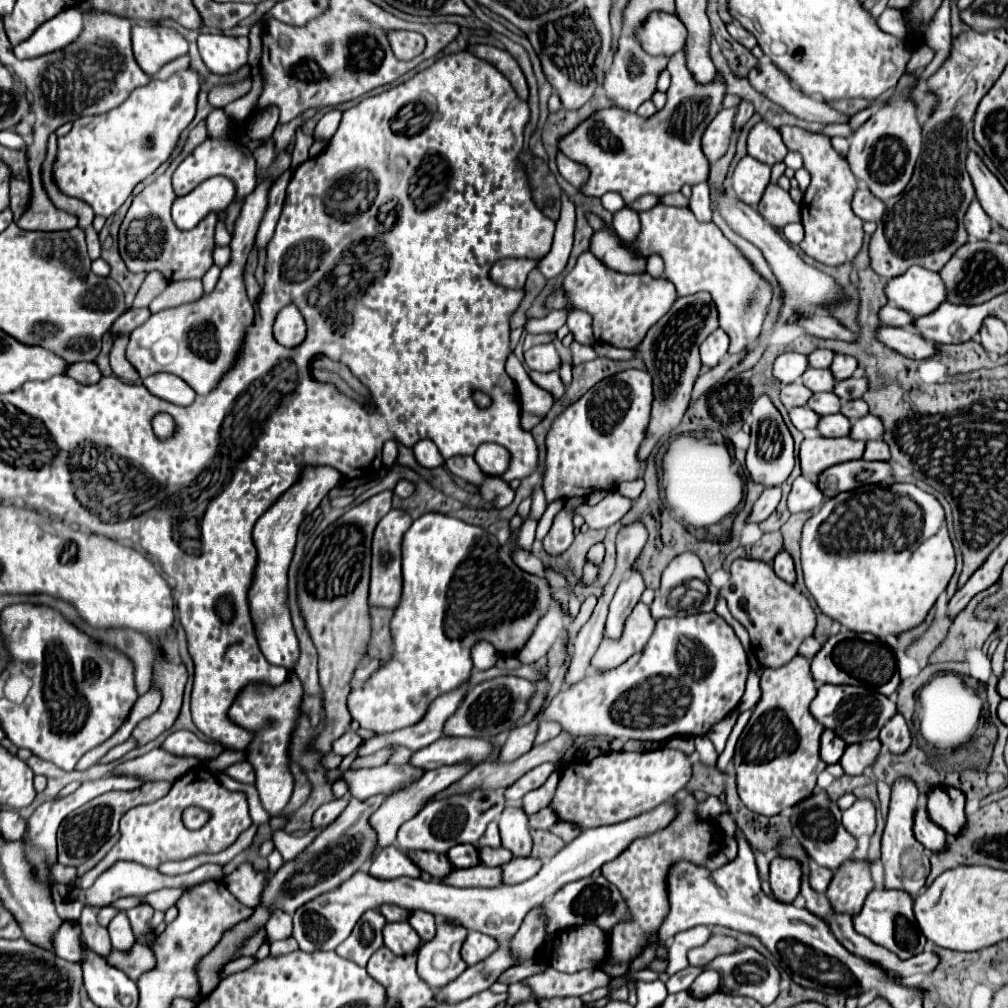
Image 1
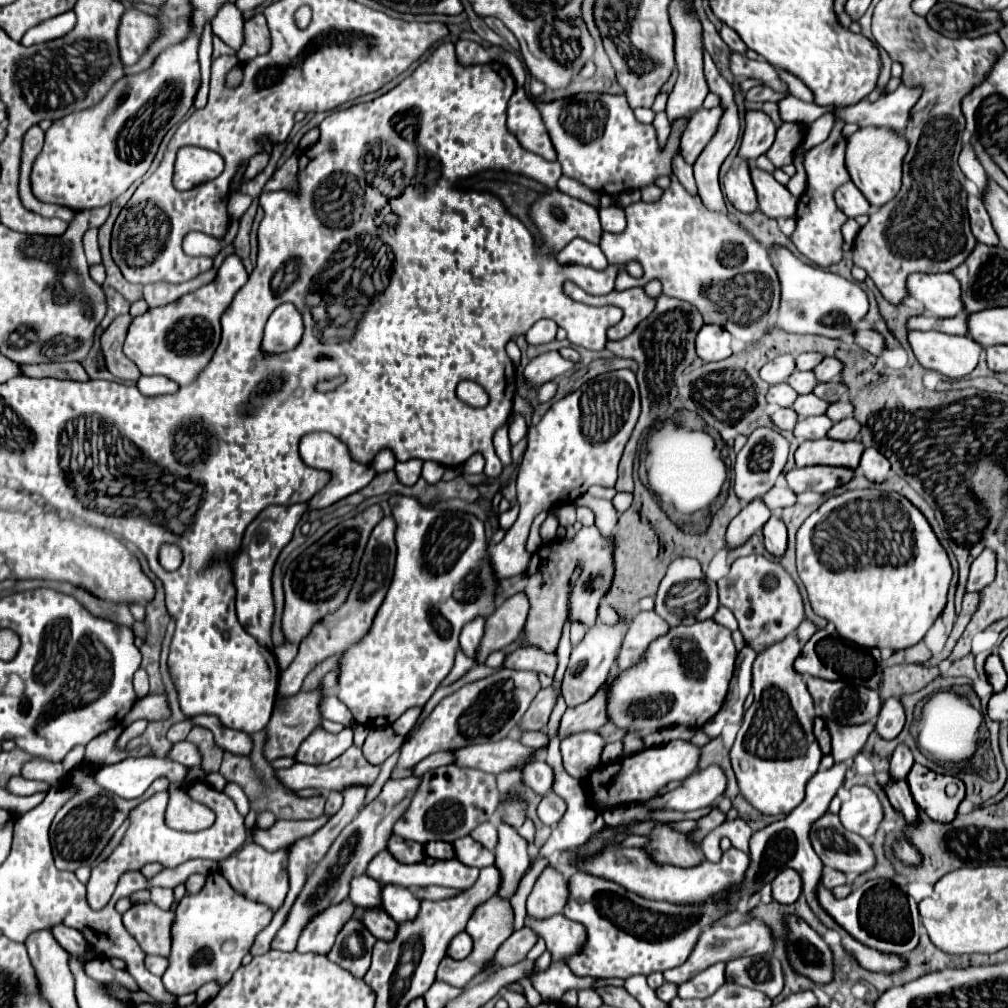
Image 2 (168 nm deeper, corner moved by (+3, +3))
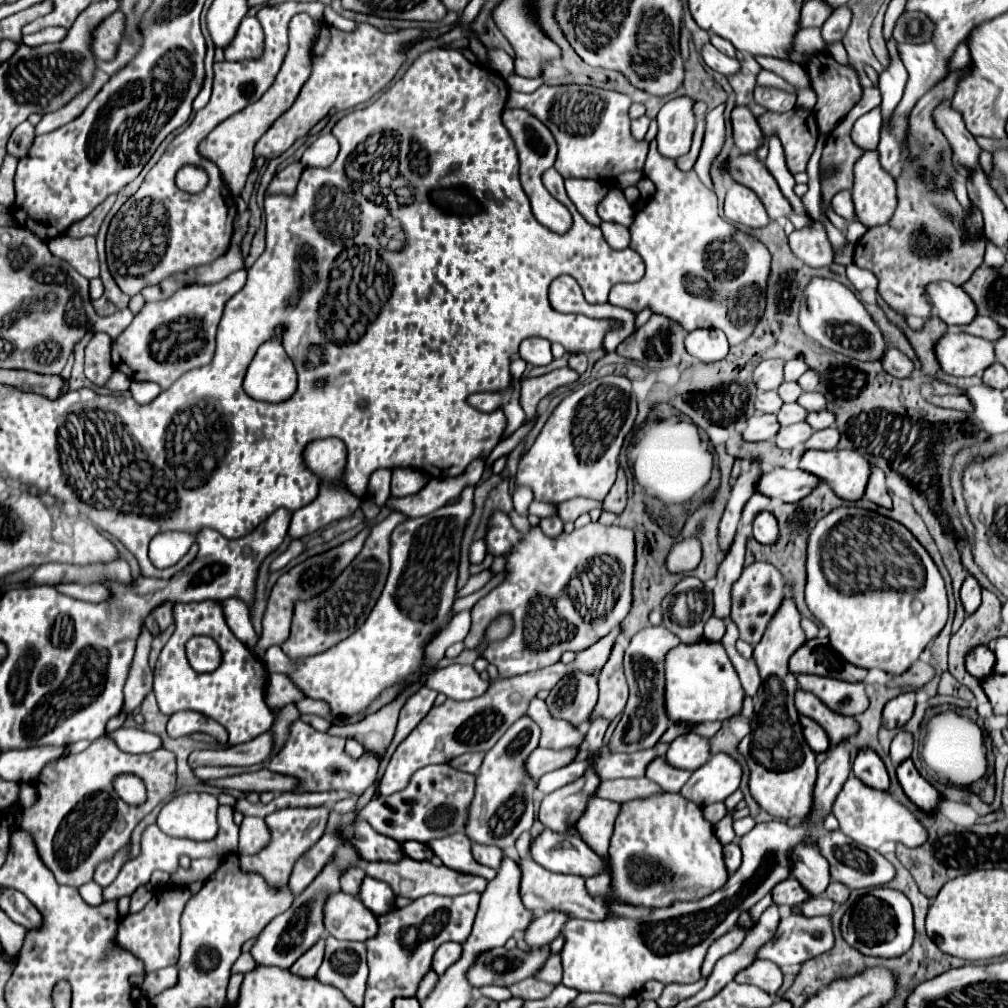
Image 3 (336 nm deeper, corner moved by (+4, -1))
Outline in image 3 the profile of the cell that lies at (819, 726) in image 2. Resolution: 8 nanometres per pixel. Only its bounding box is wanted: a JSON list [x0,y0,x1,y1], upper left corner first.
[802,716,830,752]

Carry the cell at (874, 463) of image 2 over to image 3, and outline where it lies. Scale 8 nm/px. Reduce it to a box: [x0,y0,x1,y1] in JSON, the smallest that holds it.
[864,468,892,508]

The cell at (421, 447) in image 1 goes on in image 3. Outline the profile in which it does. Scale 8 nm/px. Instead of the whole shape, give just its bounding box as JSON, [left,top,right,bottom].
[392,468,426,496]

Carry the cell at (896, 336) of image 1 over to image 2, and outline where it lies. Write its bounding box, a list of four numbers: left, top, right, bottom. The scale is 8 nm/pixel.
[909,330,983,378]

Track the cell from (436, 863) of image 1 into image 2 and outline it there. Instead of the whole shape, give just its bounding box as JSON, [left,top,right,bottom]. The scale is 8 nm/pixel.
[387,834,425,864]

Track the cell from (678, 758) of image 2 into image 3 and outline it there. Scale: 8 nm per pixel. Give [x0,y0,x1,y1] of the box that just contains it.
[666,732,710,772]

